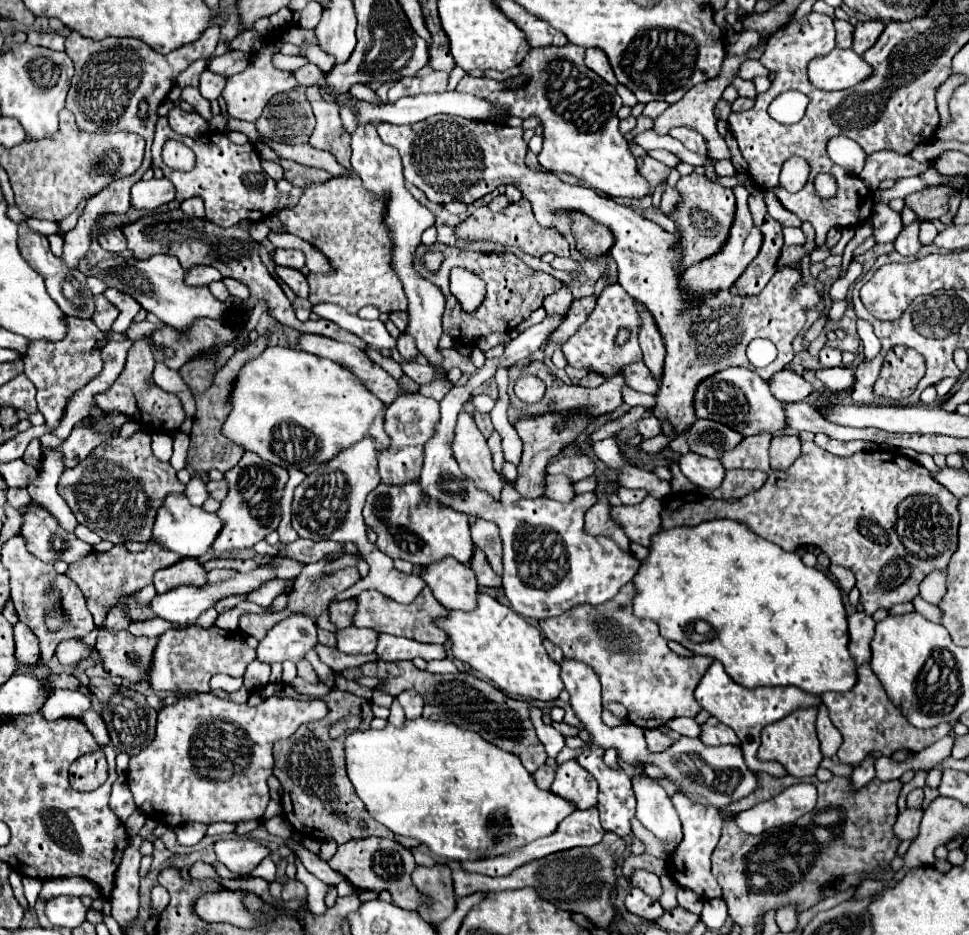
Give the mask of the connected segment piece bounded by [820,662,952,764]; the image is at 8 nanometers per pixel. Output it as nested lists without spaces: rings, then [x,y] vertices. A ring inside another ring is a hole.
[[[870,662],[862,664],[858,668],[860,680],[854,686],[852,692],[824,692],[820,698],[824,702],[824,706],[828,708],[830,720],[832,724],[842,732],[844,742],[838,748],[838,760],[846,762],[846,764],[860,764],[866,756],[866,750],[878,750],[882,756],[892,756],[898,750],[908,750],[908,752],[920,752],[928,746],[932,746],[936,740],[944,738],[950,734],[952,726],[948,722],[942,722],[934,728],[928,730],[918,730],[914,728],[904,716],[902,712],[892,706],[884,686],[880,684],[878,676],[872,672]]]

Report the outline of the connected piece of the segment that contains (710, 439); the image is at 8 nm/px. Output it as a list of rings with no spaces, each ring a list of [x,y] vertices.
[[[698,420],[688,432],[688,446],[692,452],[706,458],[720,458],[724,450],[732,450],[742,440],[740,434],[724,424],[712,420]]]

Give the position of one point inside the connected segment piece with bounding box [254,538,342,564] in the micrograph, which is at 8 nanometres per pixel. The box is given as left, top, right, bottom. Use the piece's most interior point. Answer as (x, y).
(306, 552)

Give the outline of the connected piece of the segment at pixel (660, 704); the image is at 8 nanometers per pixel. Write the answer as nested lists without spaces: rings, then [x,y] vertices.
[[[628,584],[620,590],[612,602],[606,602],[604,606],[576,606],[576,610],[568,610],[568,614],[562,614],[560,618],[546,618],[540,620],[544,636],[562,648],[564,658],[568,660],[580,660],[586,662],[596,670],[602,682],[602,700],[604,702],[620,702],[628,710],[628,720],[634,726],[640,726],[644,730],[662,728],[668,724],[668,720],[678,716],[694,718],[700,712],[700,704],[694,698],[694,690],[700,684],[704,672],[714,662],[710,656],[688,656],[682,658],[674,654],[668,648],[668,640],[660,634],[658,624],[652,620],[644,620],[634,616],[632,612],[632,600],[636,596],[636,586]]]

